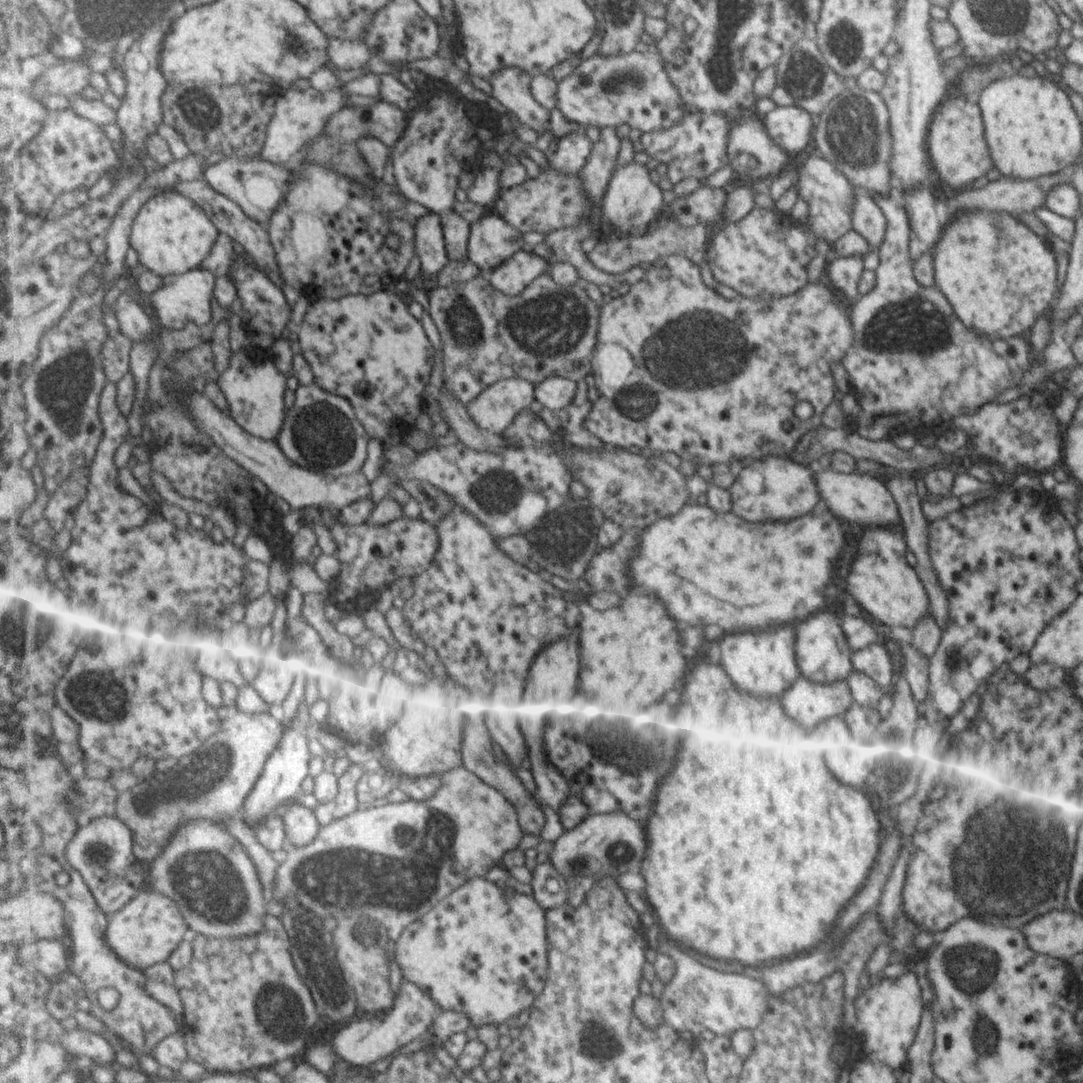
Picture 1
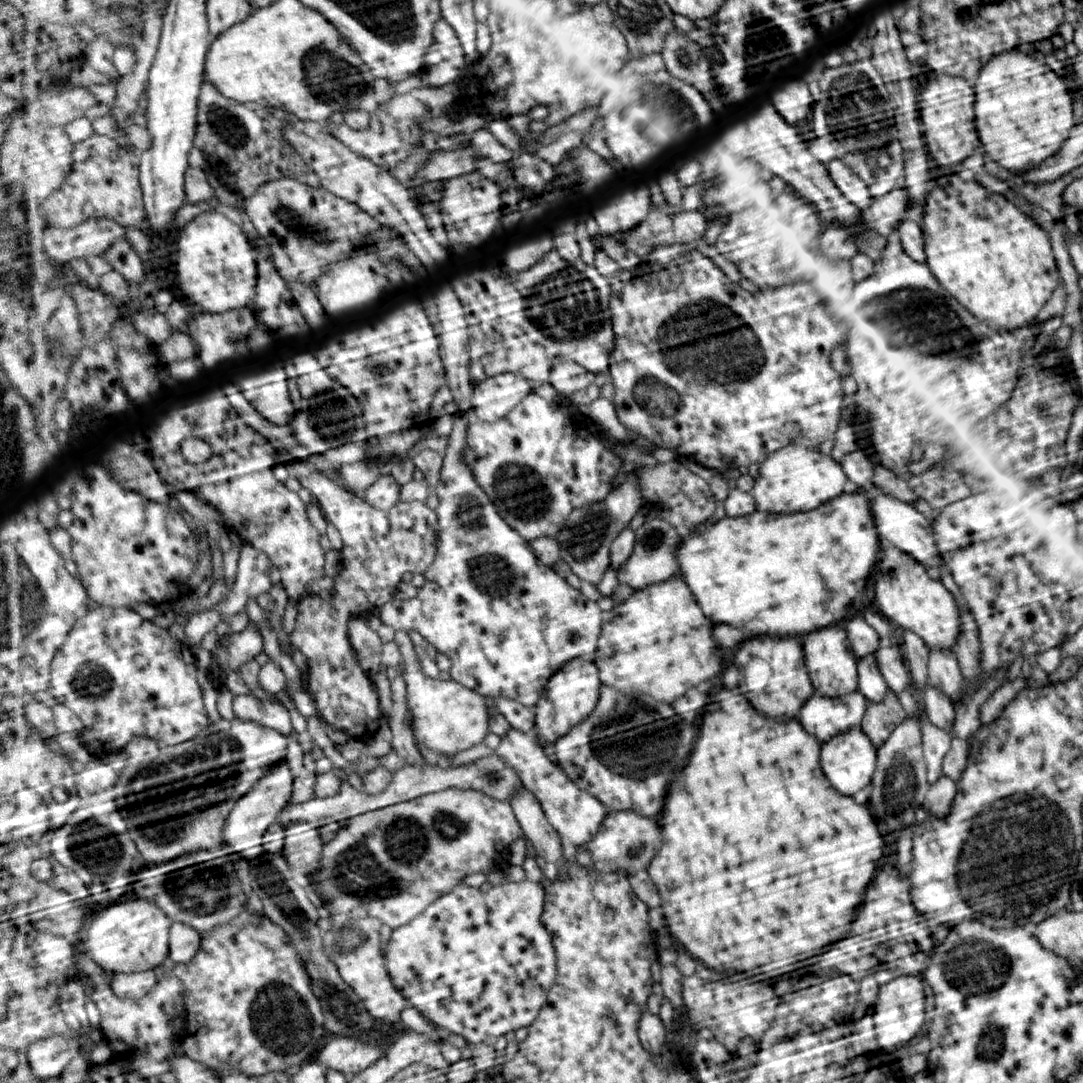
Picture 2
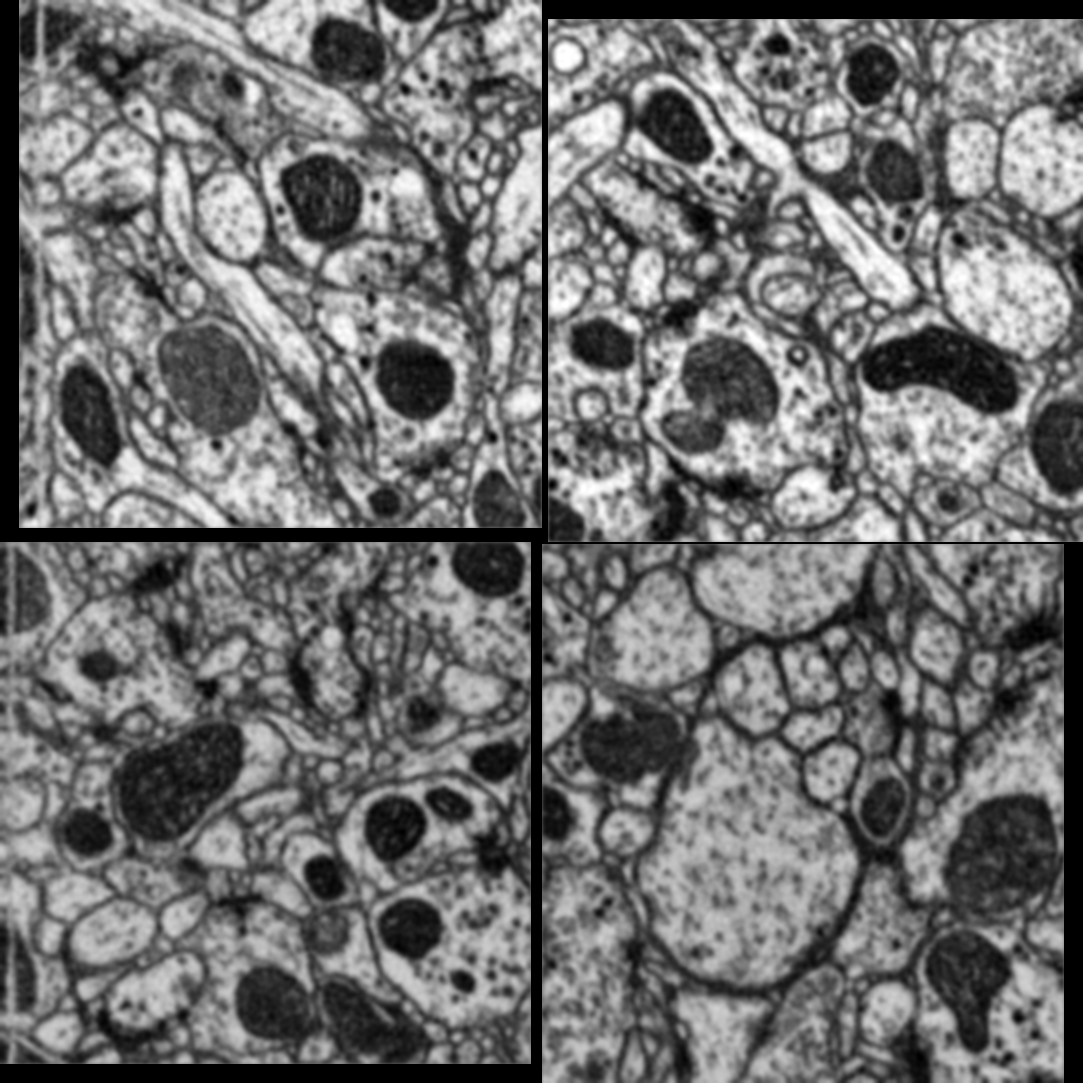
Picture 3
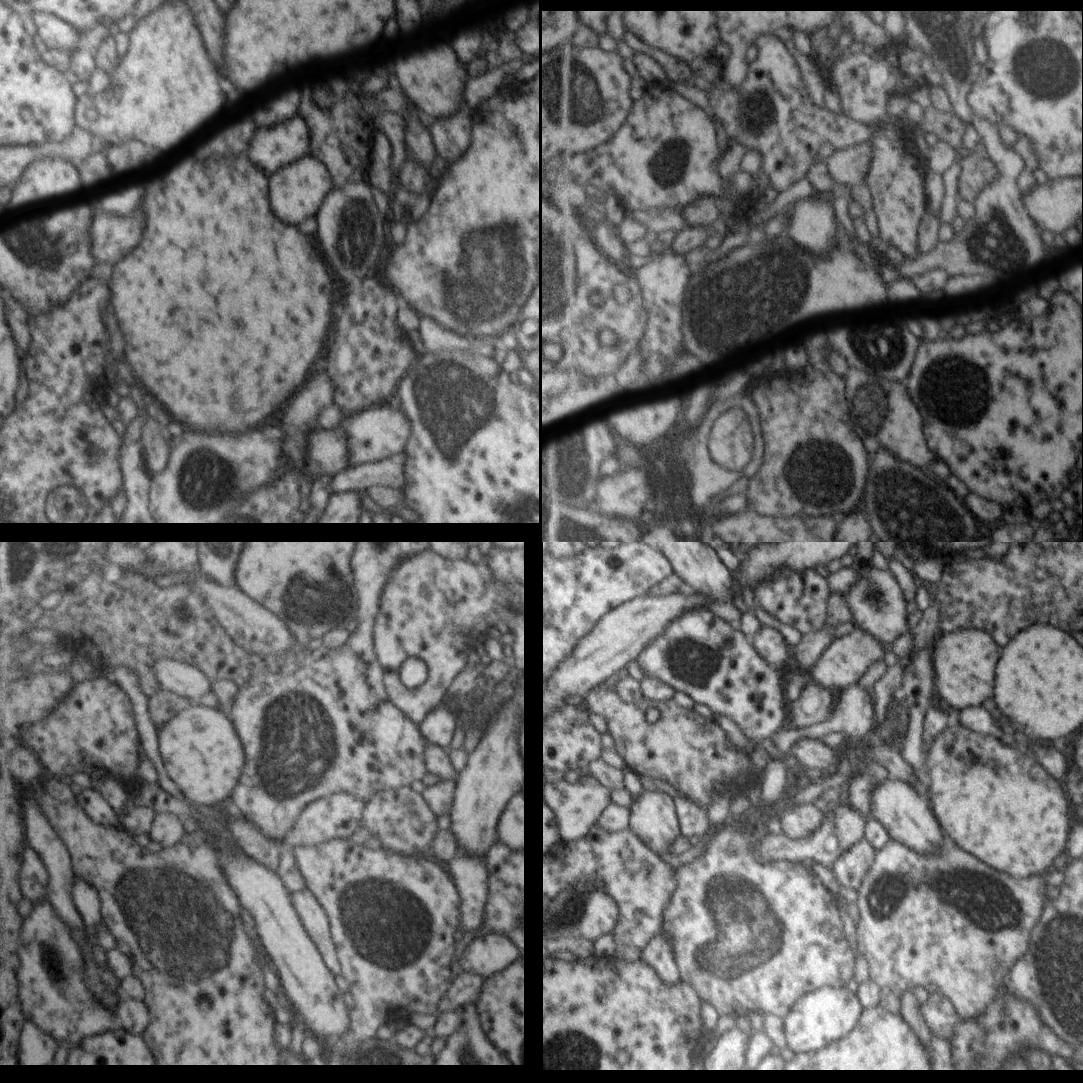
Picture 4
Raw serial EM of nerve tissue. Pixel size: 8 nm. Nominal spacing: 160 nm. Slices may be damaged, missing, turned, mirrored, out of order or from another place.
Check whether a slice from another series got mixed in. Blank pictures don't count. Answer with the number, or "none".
none

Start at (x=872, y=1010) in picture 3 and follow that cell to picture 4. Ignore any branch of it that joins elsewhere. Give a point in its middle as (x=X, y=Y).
(x=377, y=432)

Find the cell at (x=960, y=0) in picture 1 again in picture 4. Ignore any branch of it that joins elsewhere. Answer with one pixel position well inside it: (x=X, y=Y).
(x=1056, y=574)

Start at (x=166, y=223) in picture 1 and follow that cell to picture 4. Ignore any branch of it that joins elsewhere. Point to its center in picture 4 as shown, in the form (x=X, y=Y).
(x=202, y=749)

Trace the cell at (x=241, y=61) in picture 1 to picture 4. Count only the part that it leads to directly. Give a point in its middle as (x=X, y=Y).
(x=300, y=567)

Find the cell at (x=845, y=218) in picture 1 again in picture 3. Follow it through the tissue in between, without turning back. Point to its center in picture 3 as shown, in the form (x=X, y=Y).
(x=791, y=296)

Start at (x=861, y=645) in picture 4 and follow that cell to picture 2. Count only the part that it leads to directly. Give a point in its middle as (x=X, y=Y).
(x=792, y=99)

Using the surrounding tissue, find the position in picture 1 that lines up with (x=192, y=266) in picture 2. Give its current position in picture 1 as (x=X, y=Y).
(x=166, y=236)

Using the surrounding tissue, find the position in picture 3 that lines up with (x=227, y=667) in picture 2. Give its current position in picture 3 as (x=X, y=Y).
(x=217, y=654)

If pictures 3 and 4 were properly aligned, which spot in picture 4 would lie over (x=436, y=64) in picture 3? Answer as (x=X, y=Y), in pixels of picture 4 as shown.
(x=401, y=603)

